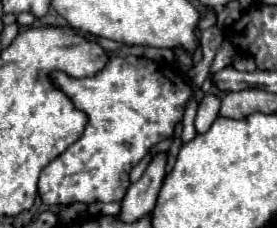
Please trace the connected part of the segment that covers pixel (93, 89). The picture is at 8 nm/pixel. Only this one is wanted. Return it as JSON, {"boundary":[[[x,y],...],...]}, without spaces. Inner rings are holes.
{"boundary":[[[116,57],[112,59],[100,73],[94,77],[72,79],[64,73],[54,73],[54,85],[58,85],[72,103],[88,115],[88,125],[82,136],[72,143],[60,157],[56,157],[40,175],[38,193],[46,205],[70,205],[74,201],[92,203],[112,203],[120,201],[130,185],[130,171],[138,161],[160,141],[170,139],[174,135],[174,127],[182,123],[184,111],[194,95],[192,85],[184,79],[184,75],[172,67],[156,65],[156,61],[144,57],[144,67],[134,57]]]}

